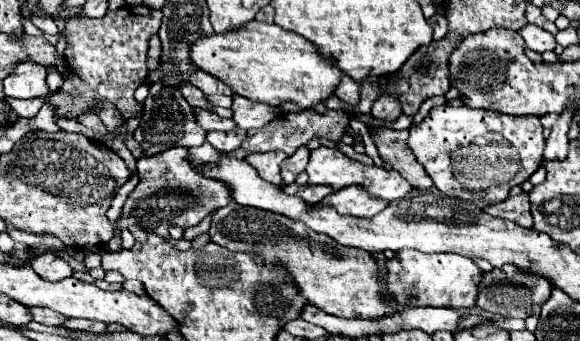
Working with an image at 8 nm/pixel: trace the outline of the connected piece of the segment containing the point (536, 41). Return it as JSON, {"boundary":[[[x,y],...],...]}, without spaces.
{"boundary":[[[532,23],[524,25],[518,33],[520,33],[520,35],[522,35],[522,39],[526,41],[526,47],[528,47],[528,49],[534,49],[534,51],[538,51],[538,53],[552,51],[552,49],[554,49],[554,45],[556,45],[556,39],[554,39],[554,35],[552,35],[552,33],[544,31],[542,27],[532,25]]]}

